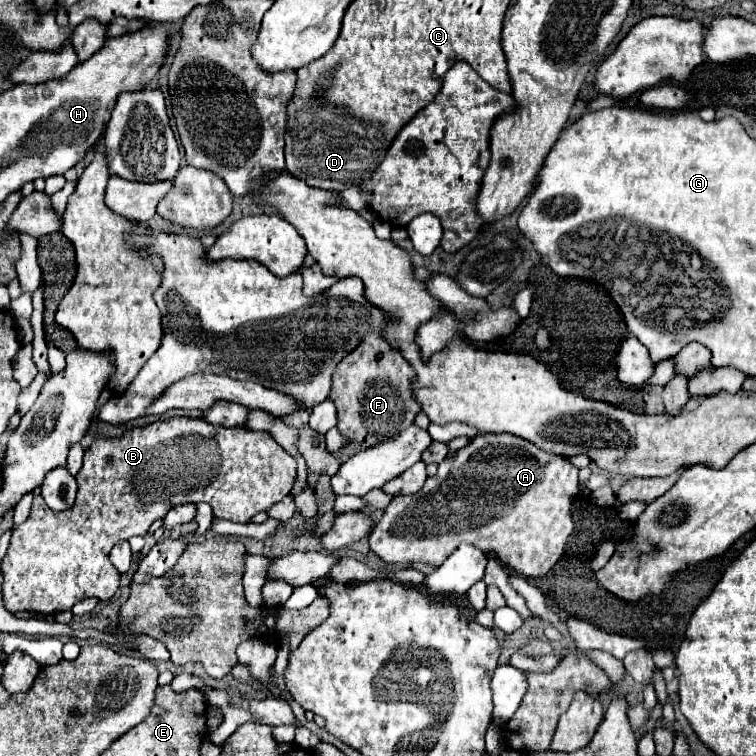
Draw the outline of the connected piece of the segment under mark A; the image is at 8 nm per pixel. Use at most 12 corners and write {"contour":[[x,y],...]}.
{"contour":[[513,434],[451,452],[369,534],[387,564],[461,544],[537,578],[563,556],[569,460]]}

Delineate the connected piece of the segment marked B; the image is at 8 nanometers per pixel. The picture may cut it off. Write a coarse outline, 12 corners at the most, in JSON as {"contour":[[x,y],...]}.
{"contour":[[171,418],[97,438],[77,502],[37,496],[3,604],[111,600],[115,544],[169,508],[249,522],[295,460],[267,434]]}

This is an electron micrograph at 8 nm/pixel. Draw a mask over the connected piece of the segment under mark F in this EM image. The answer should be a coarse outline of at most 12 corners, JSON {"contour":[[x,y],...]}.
{"contour":[[365,334],[333,372],[339,432],[369,448],[421,410],[413,368]]}

